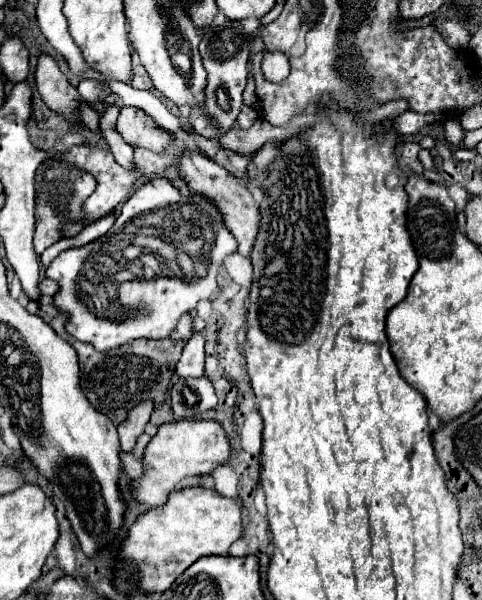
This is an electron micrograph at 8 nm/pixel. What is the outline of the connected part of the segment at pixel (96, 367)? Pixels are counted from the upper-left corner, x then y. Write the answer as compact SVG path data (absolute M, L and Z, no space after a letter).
M40 306L36 308L36 314L44 318L64 340L74 342L74 348L80 358L80 386L88 402L102 414L106 414L116 426L126 420L128 412L146 400L152 400L156 408L160 408L166 402L168 386L176 374L176 364L180 360L180 354L186 346L186 342L192 338L192 316L184 314L178 322L178 328L172 336L164 340L132 340L112 352L98 352L86 342L78 342L64 330L64 316L52 308L52 306Z

